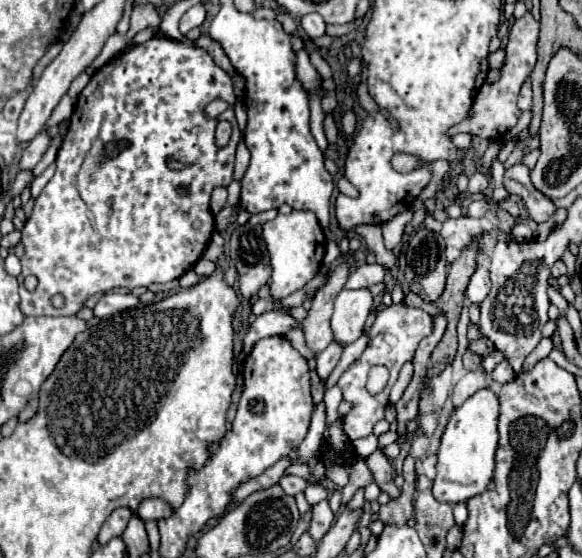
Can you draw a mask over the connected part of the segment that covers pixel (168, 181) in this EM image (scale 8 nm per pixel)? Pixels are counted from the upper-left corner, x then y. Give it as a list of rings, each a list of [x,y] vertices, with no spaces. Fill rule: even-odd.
[[[152,37],[150,41],[142,43],[142,45],[136,45],[132,49],[128,49],[126,53],[122,53],[120,57],[116,57],[114,61],[110,61],[108,65],[104,65],[102,69],[98,69],[90,83],[84,87],[84,91],[80,93],[78,101],[76,101],[76,107],[74,107],[74,113],[72,113],[72,119],[70,119],[70,127],[64,135],[64,139],[70,141],[70,147],[66,147],[66,157],[64,157],[64,145],[60,147],[58,151],[58,157],[56,157],[56,173],[54,177],[48,181],[48,185],[44,187],[44,191],[40,193],[40,197],[34,201],[34,209],[32,209],[32,215],[28,217],[24,229],[22,229],[22,245],[26,249],[24,257],[20,259],[22,261],[22,273],[18,277],[18,283],[20,283],[20,309],[24,315],[76,315],[86,299],[90,295],[96,295],[96,293],[106,293],[110,289],[116,289],[116,287],[128,287],[128,289],[134,289],[134,287],[140,287],[140,285],[150,285],[150,283],[168,283],[168,281],[174,281],[174,279],[180,279],[188,269],[192,269],[192,265],[202,257],[206,245],[208,245],[208,239],[212,237],[214,233],[214,215],[210,211],[210,195],[212,195],[212,189],[216,185],[222,185],[222,187],[228,187],[230,181],[232,181],[232,173],[234,173],[234,153],[236,153],[236,147],[242,139],[242,133],[240,133],[240,127],[236,123],[236,117],[234,117],[234,89],[232,89],[232,79],[230,75],[220,69],[212,57],[200,49],[200,47],[186,47],[178,41],[172,41],[168,37]],[[214,99],[224,99],[230,107],[224,111],[222,117],[218,119],[226,119],[232,123],[232,137],[228,141],[226,147],[218,147],[216,141],[214,141],[214,129],[216,129],[216,123],[218,119],[208,119],[204,115],[204,107],[214,101]],[[84,151],[84,159],[80,165],[76,165],[78,157],[82,155]],[[90,157],[90,183],[84,185],[84,187],[78,187],[78,173],[84,165],[84,161]],[[166,157],[176,157],[184,169],[180,171],[170,171],[166,167]],[[178,185],[188,185],[190,189],[190,195],[188,197],[180,197],[176,193],[176,187]],[[28,275],[36,275],[38,277],[38,287],[34,291],[28,291],[24,287],[24,279]],[[54,295],[62,295],[64,297],[64,307],[56,309],[50,299]]]

